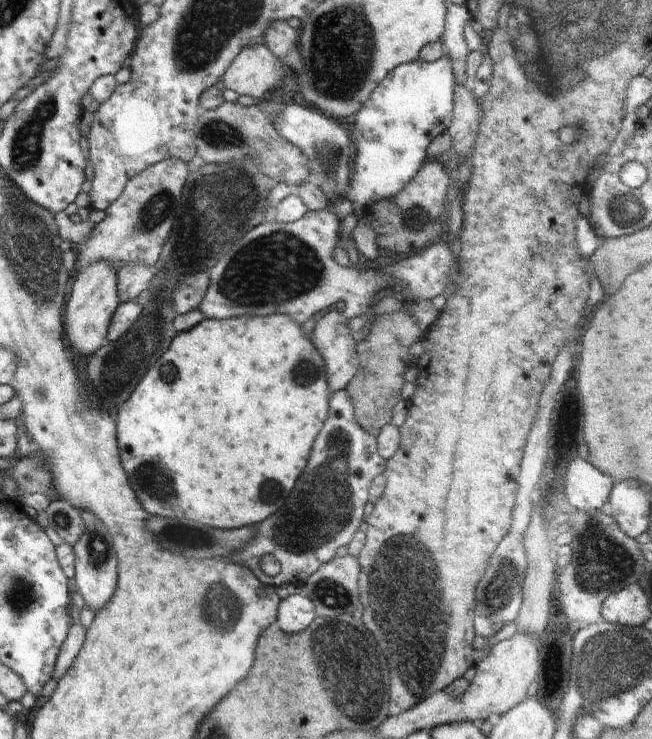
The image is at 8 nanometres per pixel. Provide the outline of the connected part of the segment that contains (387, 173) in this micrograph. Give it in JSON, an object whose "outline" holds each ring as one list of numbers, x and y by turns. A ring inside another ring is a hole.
{"outline":[[448,56,435,60,434,62,424,62,420,60,412,61,411,63,404,63,393,68,378,86,370,93,370,98,357,110,356,116,353,117,355,121,355,128,352,128,350,138,356,140,357,156,355,160,355,171,351,172,349,177,349,189,346,199,349,199,353,204,353,216,360,217,362,210,367,210,372,202,387,199,394,196,399,190,402,190,408,183,417,175,420,167,425,163,427,158,426,148,438,135,444,135,448,132,451,120,453,117,453,106,455,101,456,80,453,74,452,62]]}

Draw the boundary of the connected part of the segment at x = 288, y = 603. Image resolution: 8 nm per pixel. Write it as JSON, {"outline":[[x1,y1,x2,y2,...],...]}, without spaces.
{"outline":[[295,593,280,601,275,627,284,632,302,632,316,617,312,601]]}

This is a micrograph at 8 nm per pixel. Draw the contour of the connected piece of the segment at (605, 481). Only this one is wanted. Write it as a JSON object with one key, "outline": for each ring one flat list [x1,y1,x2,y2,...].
{"outline":[[580,456,566,462,564,490,568,502,578,510,590,512,606,509,613,483,610,476,604,476]]}

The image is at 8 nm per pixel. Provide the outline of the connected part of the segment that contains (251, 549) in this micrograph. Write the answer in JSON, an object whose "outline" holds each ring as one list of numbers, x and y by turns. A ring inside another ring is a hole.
{"outline":[[346,389,332,392,329,398,328,418,314,439,306,468,298,478,296,486,290,491,288,500,280,510,276,510,266,520,254,526,256,532,252,540,249,540,239,553,229,557,228,561,250,568,262,584,274,589,279,586,288,586,288,584,299,586,322,564,336,557,336,550,340,546,350,543,360,524,366,519,369,510,370,483,376,476,383,474,385,464,386,460,380,456,377,447,377,437,366,432,355,419,355,404,349,392],[264,554,274,556,281,566,279,574,275,577,269,577,260,569,260,558]]}

